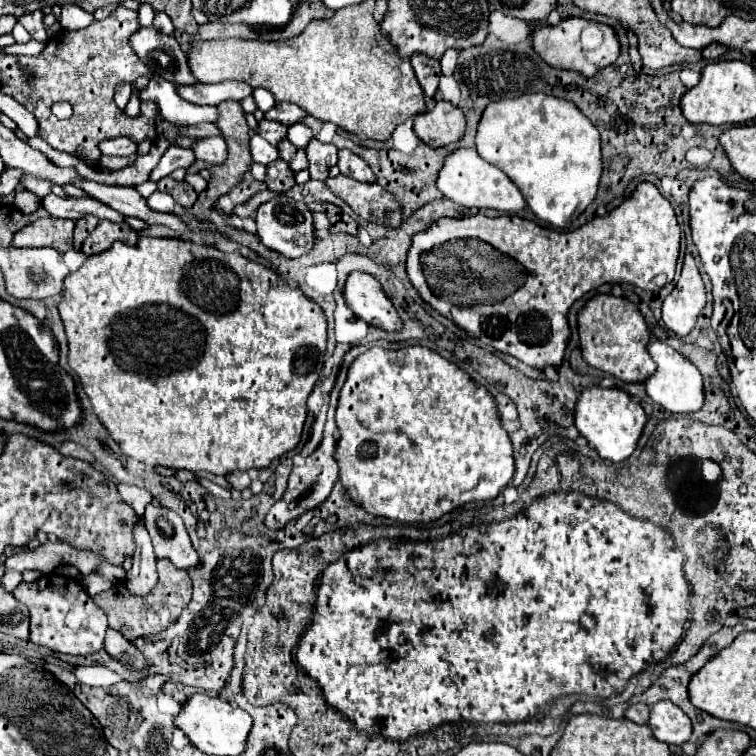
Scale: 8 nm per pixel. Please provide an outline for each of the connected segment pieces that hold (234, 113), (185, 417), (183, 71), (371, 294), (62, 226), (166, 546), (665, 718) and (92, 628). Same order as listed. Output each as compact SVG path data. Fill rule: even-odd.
M225 102L225 104L219 104L219 120L215 122L215 126L221 130L221 136L225 138L225 144L227 144L227 162L225 164L219 164L215 168L209 168L211 172L211 178L209 178L209 184L207 184L207 190L203 190L197 198L197 202L193 204L193 212L197 218L205 218L203 212L207 208L213 208L215 202L227 194L235 184L241 182L243 174L249 170L249 162L251 162L251 154L249 154L249 126L245 122L245 112L243 108L239 106L239 102Z
M141 236L135 246L115 242L109 250L87 258L77 272L71 272L63 284L59 314L69 342L69 356L67 356L69 366L77 372L81 386L89 396L99 422L107 428L107 432L119 444L125 456L145 462L149 466L227 474L237 468L239 470L267 468L275 458L281 458L289 450L295 450L295 446L299 444L307 416L305 404L323 370L323 358L327 348L327 316L313 298L303 294L299 288L291 288L279 274L275 274L267 266L247 260L241 254L221 252L213 246L201 246L179 238ZM201 330L203 330L203 346L199 348Z
M155 26L139 28L131 36L131 48L139 60L149 66L157 76L173 84L195 84L185 52L179 48L173 36L157 32Z
M351 272L343 298L353 314L371 326L379 326L387 332L401 330L401 318L393 308L391 300L385 296L381 284L367 272Z
M41 218L21 228L13 236L15 246L31 246L45 248L51 246L57 252L67 252L73 248L73 220L57 220L57 218Z
M147 504L143 520L151 534L157 558L167 558L177 568L183 568L183 570L187 570L199 562L199 556L197 556L195 548L191 546L189 534L185 530L179 514L175 514L173 510L169 510L165 506Z
M659 700L651 706L649 728L665 744L685 744L691 736L691 720L671 700Z
M67 578L37 580L31 584L21 582L13 590L13 596L23 602L31 614L29 640L63 654L93 654L103 648L107 616L101 612L101 608L97 608L85 588L63 588L65 584L69 584Z

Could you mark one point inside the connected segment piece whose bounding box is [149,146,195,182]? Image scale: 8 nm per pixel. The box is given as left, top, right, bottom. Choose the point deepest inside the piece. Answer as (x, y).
(174, 158)

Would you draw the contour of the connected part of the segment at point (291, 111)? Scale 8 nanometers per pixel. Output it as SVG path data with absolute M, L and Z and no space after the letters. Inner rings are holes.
M277 102L271 110L265 112L265 120L275 120L285 126L291 126L295 122L301 122L305 118L305 110L301 110L297 104L291 102Z

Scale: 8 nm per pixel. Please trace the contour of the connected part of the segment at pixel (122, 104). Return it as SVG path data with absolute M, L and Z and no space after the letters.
M131 84L119 86L117 92L115 92L115 104L119 106L119 110L125 110L125 108L127 108L129 98L131 98Z

